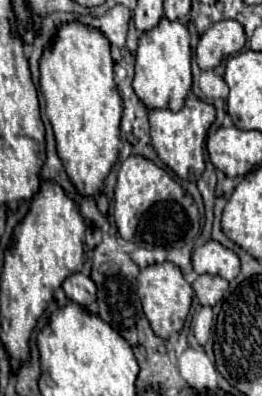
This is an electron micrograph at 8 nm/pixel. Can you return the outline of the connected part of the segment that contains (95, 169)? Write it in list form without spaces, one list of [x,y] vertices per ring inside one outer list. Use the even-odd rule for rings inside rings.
[[[76,20],[66,22],[56,30],[52,42],[44,48],[44,54],[40,58],[40,90],[46,98],[46,116],[54,128],[58,156],[78,192],[86,196],[94,196],[102,188],[108,172],[118,160],[122,100],[112,78],[112,68],[114,60],[110,56],[108,38],[98,28],[86,26]]]

